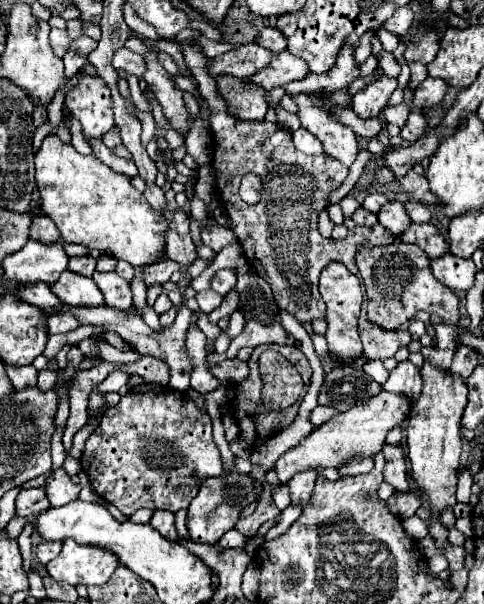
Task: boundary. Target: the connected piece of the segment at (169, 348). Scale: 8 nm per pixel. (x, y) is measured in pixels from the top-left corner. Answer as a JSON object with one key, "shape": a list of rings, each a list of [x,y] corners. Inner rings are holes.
{"shape":[[[62,303],[58,307],[52,309],[54,313],[70,313],[74,315],[82,325],[96,325],[96,327],[102,327],[106,333],[118,333],[124,341],[128,341],[140,355],[152,355],[152,357],[160,357],[168,363],[170,367],[170,387],[174,391],[188,391],[190,387],[190,371],[192,371],[192,363],[190,363],[190,357],[186,355],[186,335],[188,335],[188,325],[190,325],[190,315],[192,311],[182,305],[180,311],[178,311],[178,317],[176,321],[168,327],[168,329],[162,329],[162,331],[154,331],[150,329],[142,319],[140,315],[136,313],[130,313],[130,311],[120,311],[116,307],[110,307],[110,305],[96,305],[96,307],[76,307],[76,305],[68,305],[68,303]]]}

